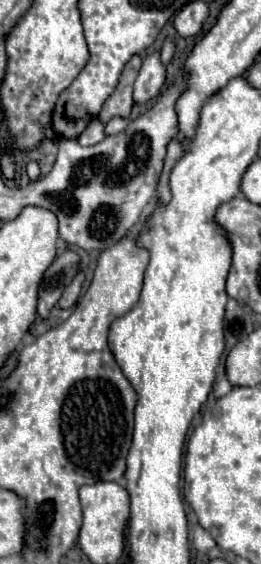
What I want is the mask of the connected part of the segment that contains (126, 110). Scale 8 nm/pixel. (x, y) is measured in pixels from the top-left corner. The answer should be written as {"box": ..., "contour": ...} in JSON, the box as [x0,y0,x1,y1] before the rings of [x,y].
{"box":[98,55,142,123],"contour":[[[134,55],[134,57],[126,63],[116,91],[114,91],[112,97],[104,103],[102,111],[98,113],[98,117],[100,117],[104,123],[108,123],[108,121],[110,121],[112,117],[116,117],[116,115],[120,115],[120,117],[128,117],[128,115],[130,115],[132,105],[134,105],[134,101],[132,101],[132,91],[134,91],[134,81],[136,81],[136,77],[138,77],[140,65],[142,65],[142,59],[140,59],[138,55]]]}

